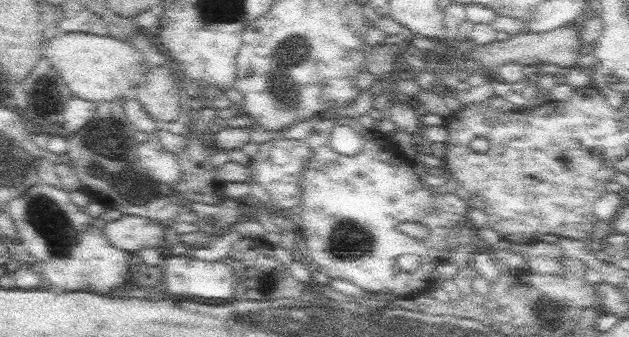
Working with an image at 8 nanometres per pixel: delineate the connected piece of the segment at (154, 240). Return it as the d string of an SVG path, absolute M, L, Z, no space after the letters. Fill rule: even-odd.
M123 215L119 220L109 220L105 232L115 248L129 253L166 244L165 227L144 216Z

